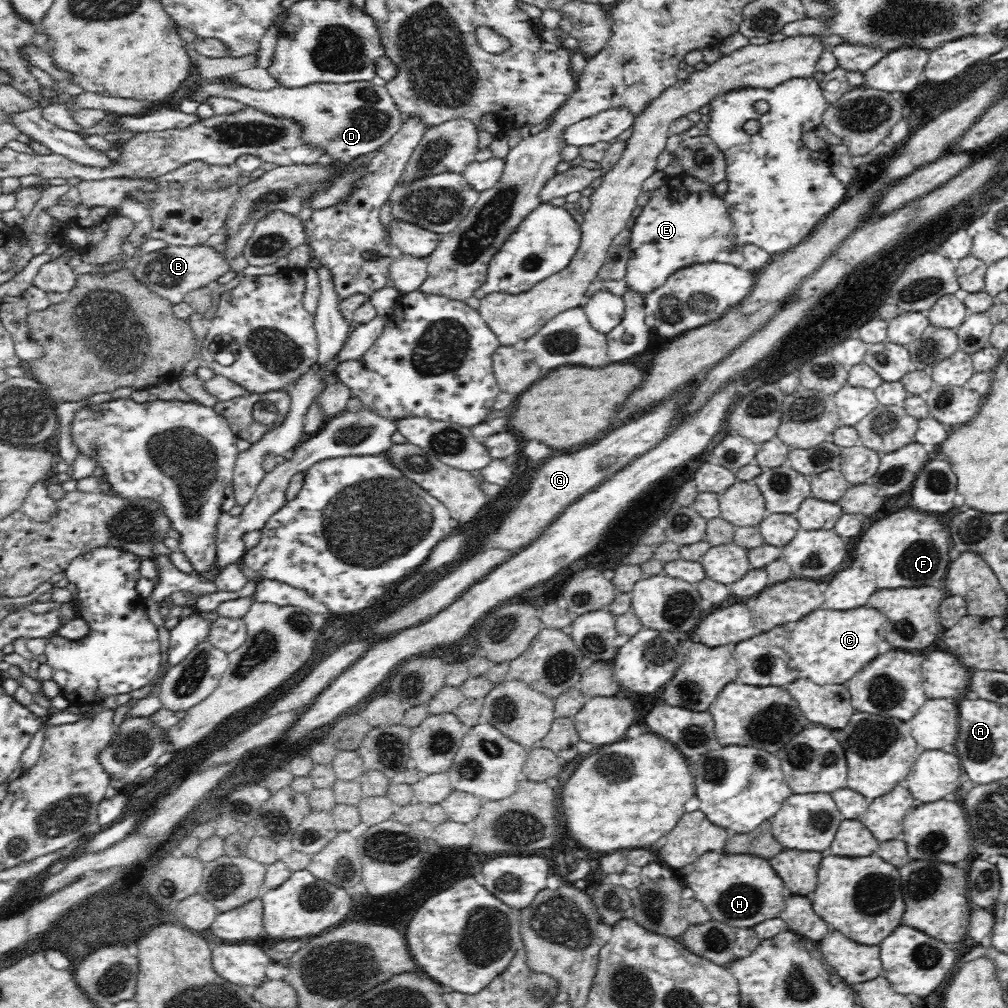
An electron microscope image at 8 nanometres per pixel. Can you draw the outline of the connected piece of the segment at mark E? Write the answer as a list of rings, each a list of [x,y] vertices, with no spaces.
[[[685,174],[665,176],[662,185],[650,191],[649,196],[631,229],[631,253],[624,276],[627,290],[639,294],[644,301],[679,268],[712,262],[719,252],[731,252],[731,240],[728,240],[731,220],[725,212],[724,201],[714,194],[712,186]]]

